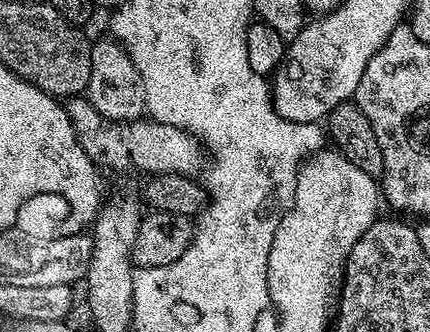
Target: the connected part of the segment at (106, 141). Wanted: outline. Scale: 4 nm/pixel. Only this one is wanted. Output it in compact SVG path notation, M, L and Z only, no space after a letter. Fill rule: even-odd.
M74 97L65 104L72 127L80 141L84 153L88 153L96 165L106 159L106 149L110 149L110 159L114 163L126 165L130 162L150 162L150 175L197 176L203 170L202 155L204 143L189 131L153 121L115 121L106 119L85 97Z

